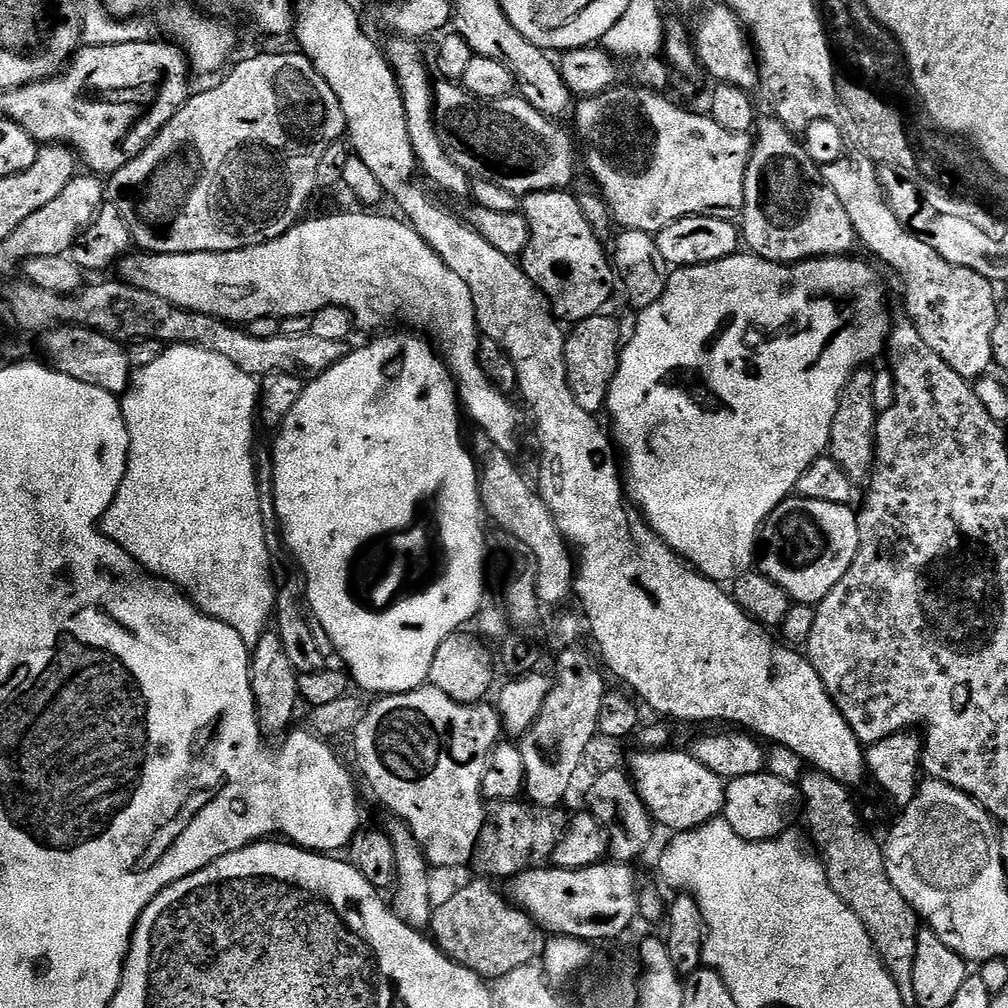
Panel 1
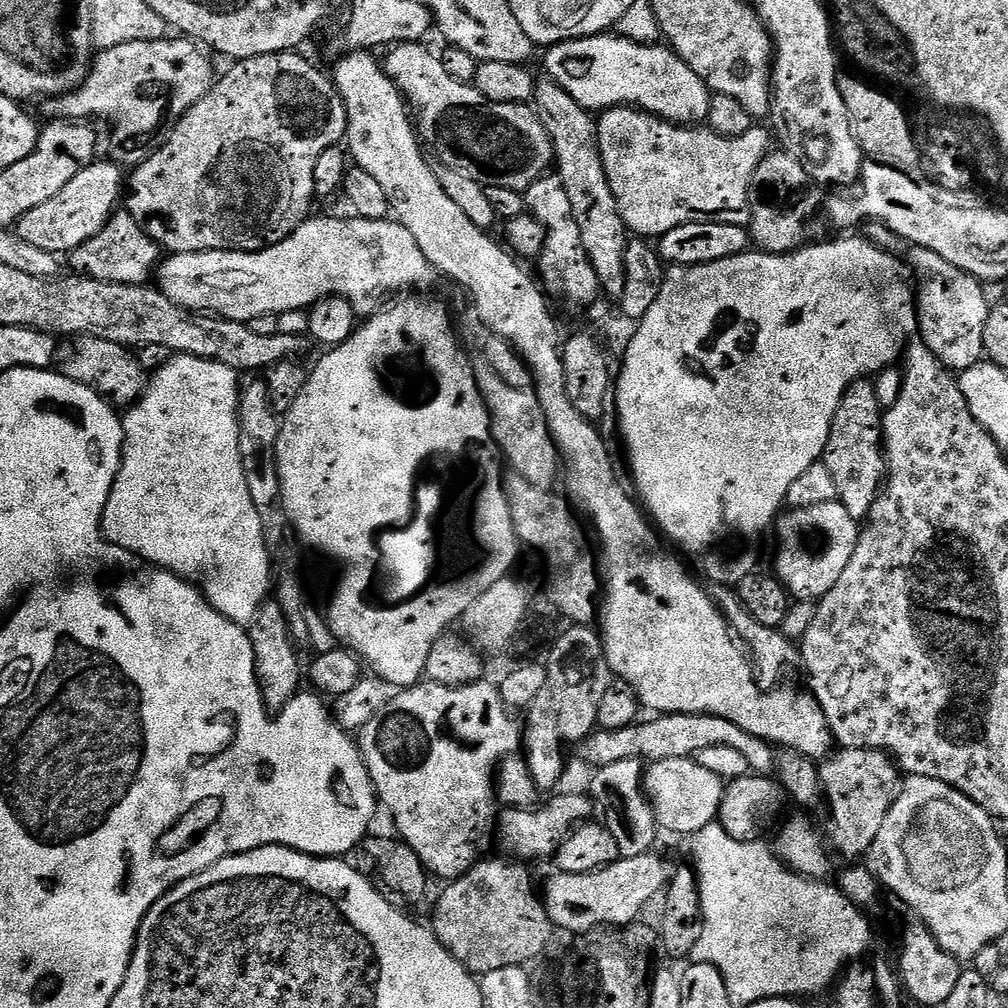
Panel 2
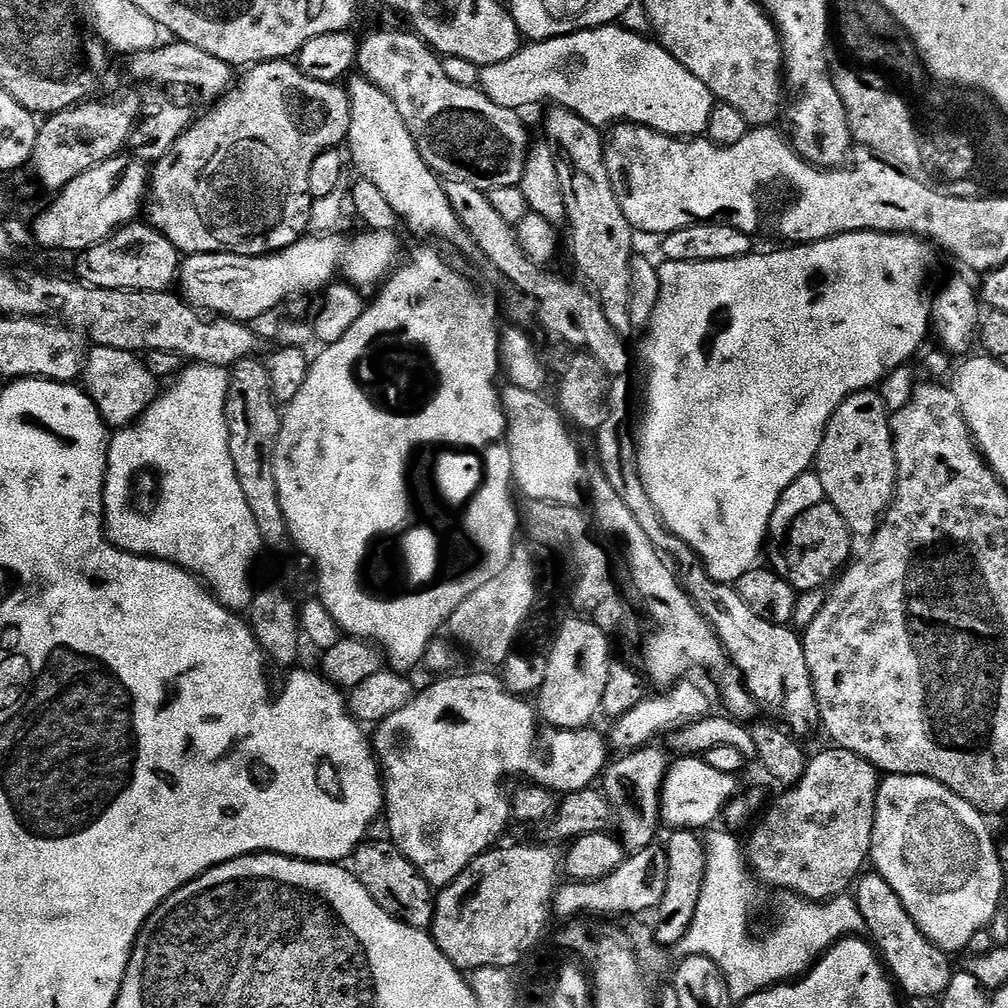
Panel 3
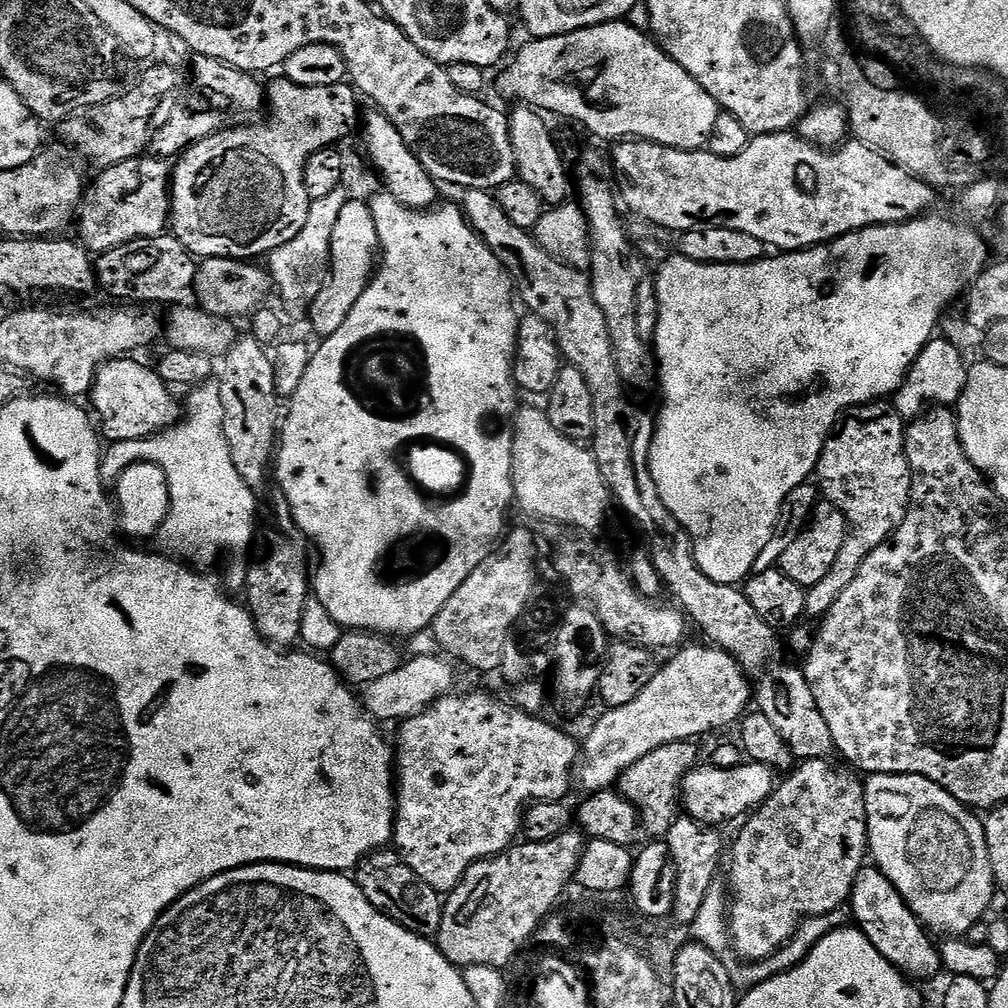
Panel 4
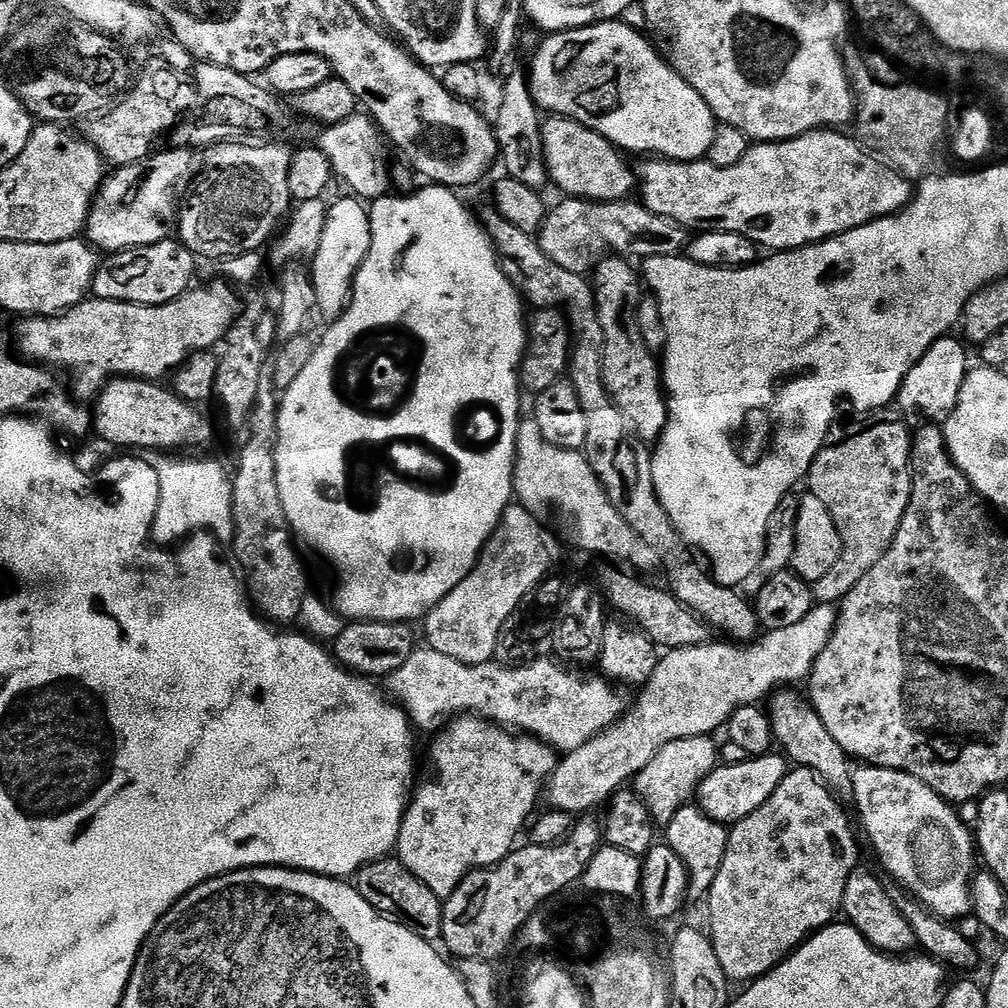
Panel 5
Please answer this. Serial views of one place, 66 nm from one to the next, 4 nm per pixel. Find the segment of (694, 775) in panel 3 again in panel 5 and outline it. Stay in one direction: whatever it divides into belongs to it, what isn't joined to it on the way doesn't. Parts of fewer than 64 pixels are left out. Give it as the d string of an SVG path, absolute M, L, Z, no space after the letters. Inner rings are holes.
M780 754L754 756L741 764L720 764L700 783L698 807L719 824L737 824L767 802L789 770L789 761Z

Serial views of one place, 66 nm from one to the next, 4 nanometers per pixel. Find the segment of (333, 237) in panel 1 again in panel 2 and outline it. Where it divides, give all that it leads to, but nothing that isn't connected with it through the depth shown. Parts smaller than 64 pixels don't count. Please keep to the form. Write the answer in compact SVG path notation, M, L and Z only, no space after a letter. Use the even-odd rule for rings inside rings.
M313 215L305 220L303 224L298 226L298 230L291 232L282 242L257 252L178 252L169 255L159 265L158 280L160 276L160 281L158 281L158 287L161 292L166 294L166 298L170 298L170 302L174 302L183 308L188 308L191 312L221 316L227 320L237 320L247 324L256 320L260 315L268 313L287 314L311 309L312 305L317 304L319 300L323 300L324 297L331 295L346 298L354 306L357 317L367 318L381 307L380 299L387 292L401 291L400 293L403 293L405 290L424 290L427 289L424 287L431 282L432 276L434 277L432 264L426 258L426 254L422 254L422 250L418 250L418 242L414 242L414 234L410 234L410 230L406 230L406 226L402 226L395 219L365 220L363 218L351 218L352 220L343 220L340 216L315 216ZM487 358L477 359L474 364L476 370L476 384L480 387L480 396L484 399L484 405L488 408L488 414L492 417L492 437L496 439L496 445L500 448L503 459L513 473L526 482L530 482L539 488L551 489L552 483L557 483L562 472L560 452L556 449L556 443L552 441L552 435L546 422L546 414L542 414L542 406L538 402L535 391L514 390L514 386L506 386L506 382L496 373L494 366Z

